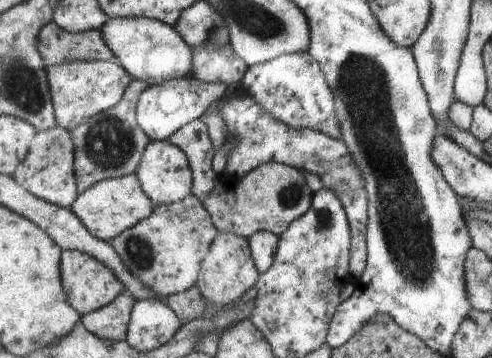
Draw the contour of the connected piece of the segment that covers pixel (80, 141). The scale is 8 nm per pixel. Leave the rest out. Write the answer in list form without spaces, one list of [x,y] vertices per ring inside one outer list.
[[[134,79],[125,97],[113,109],[93,116],[86,124],[73,130],[75,142],[75,174],[80,193],[106,179],[117,179],[136,174],[151,138],[142,130],[137,119],[137,104],[142,93],[150,88],[149,82]]]

